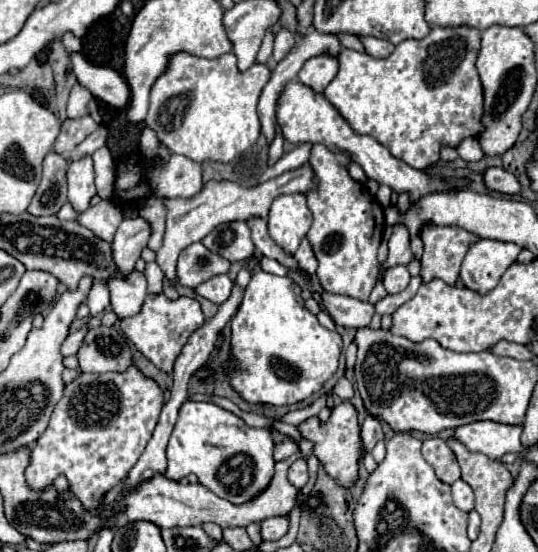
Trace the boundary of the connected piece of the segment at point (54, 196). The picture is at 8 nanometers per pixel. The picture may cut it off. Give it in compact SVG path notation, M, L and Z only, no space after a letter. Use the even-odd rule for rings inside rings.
M50 151L44 159L44 173L38 185L38 191L28 207L32 215L56 215L58 209L66 203L66 157Z

